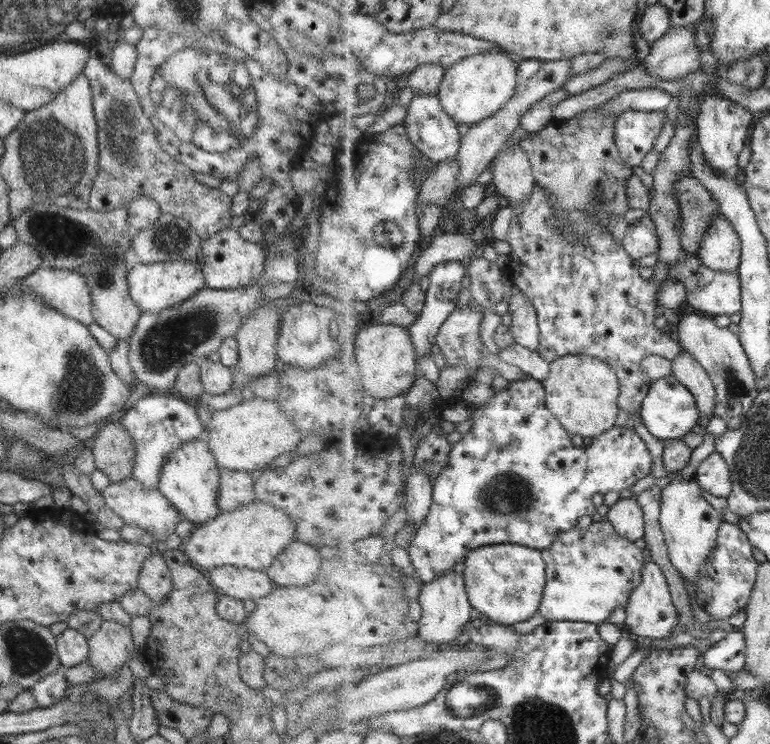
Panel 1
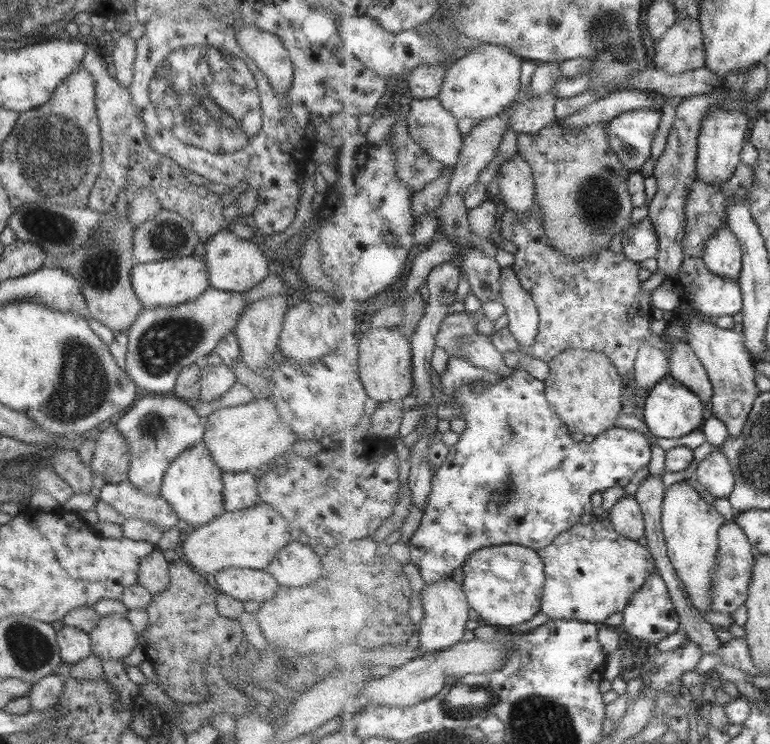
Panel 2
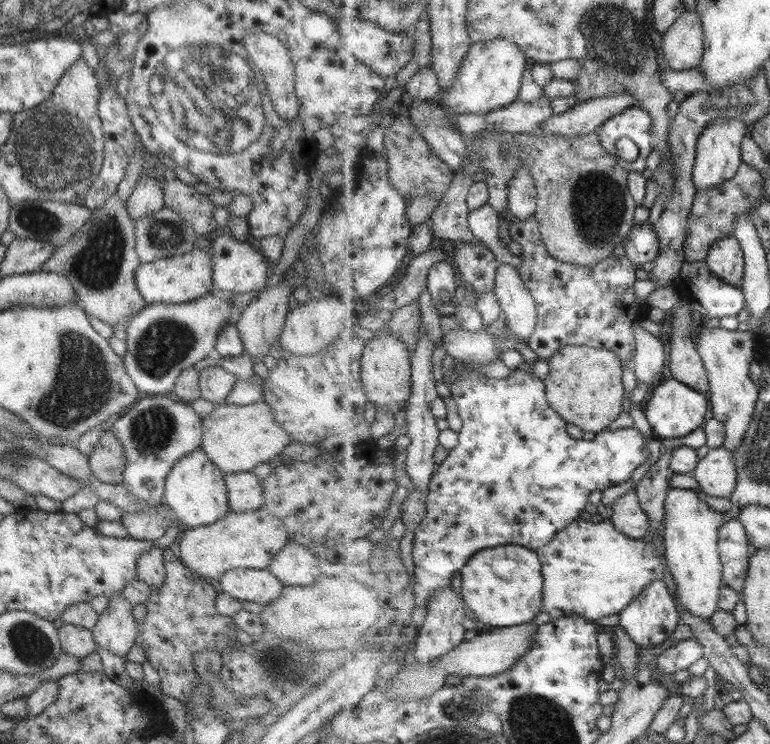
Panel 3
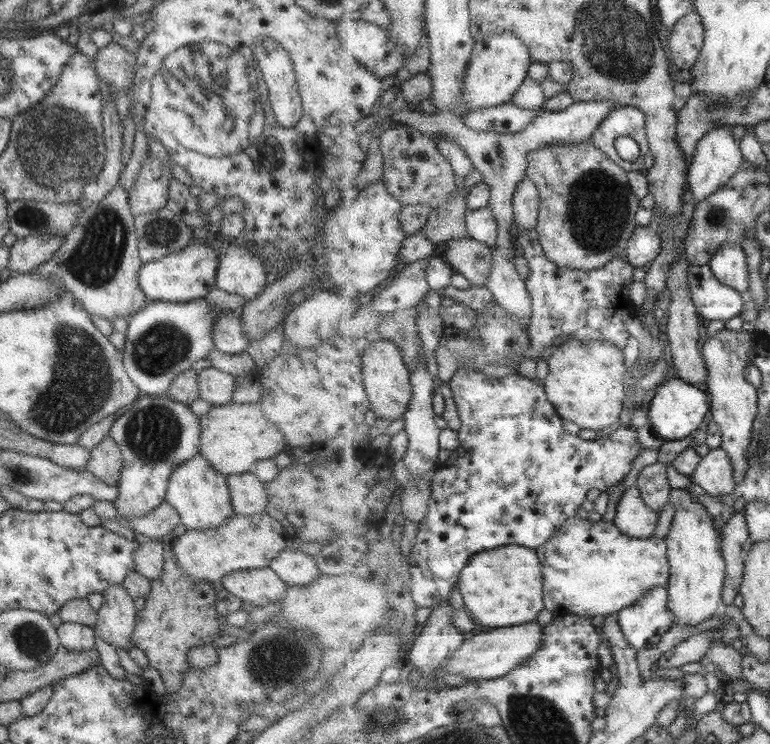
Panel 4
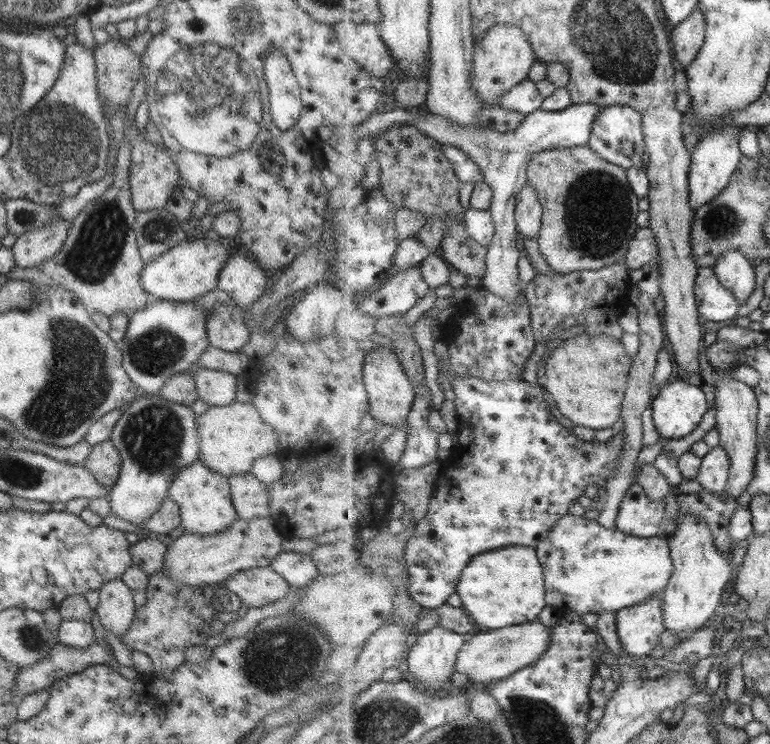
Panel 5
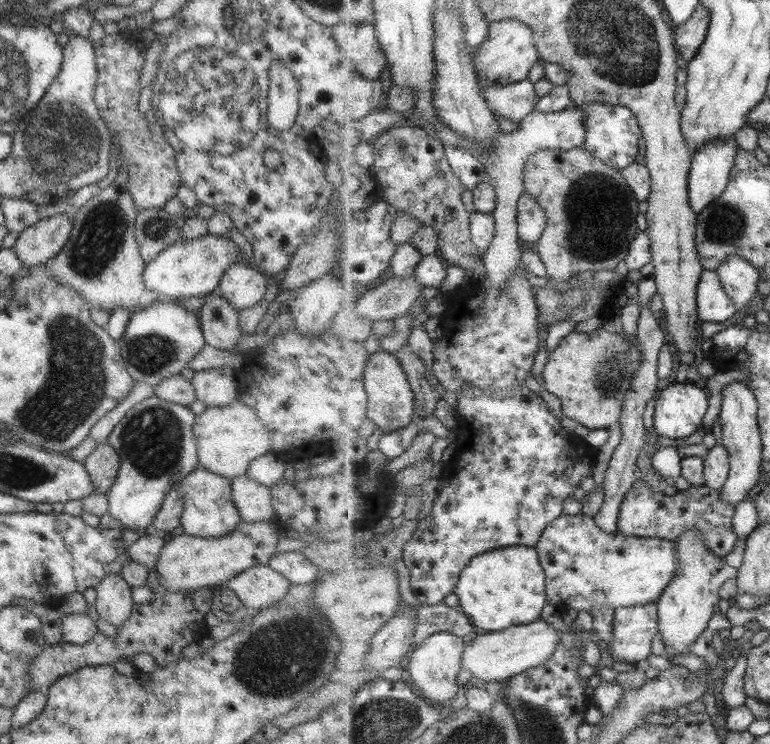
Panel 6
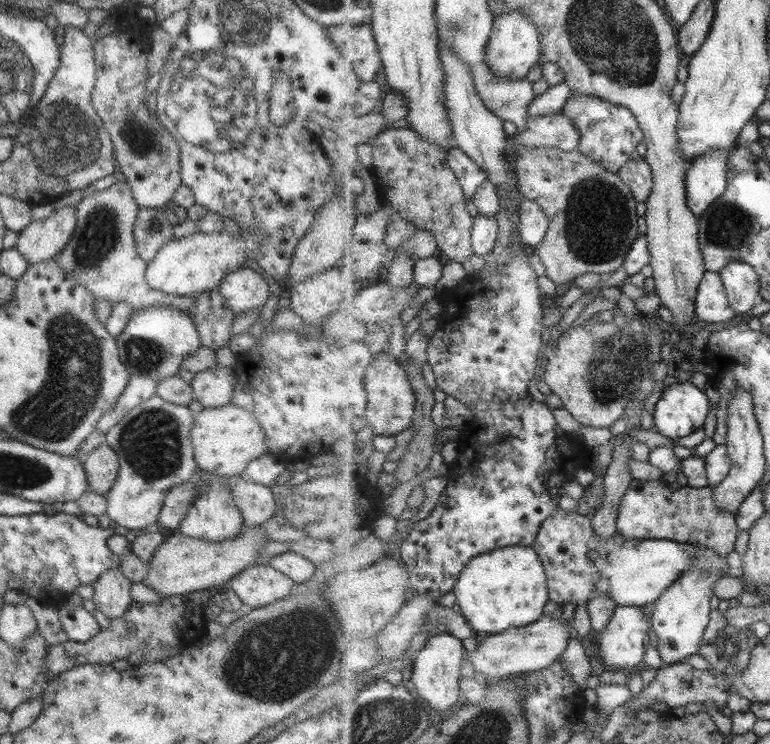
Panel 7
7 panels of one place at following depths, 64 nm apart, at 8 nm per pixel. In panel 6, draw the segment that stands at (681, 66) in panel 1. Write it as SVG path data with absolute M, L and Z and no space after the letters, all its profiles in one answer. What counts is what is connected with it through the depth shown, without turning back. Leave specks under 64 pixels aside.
M702 4L697 7L695 14L685 24L675 29L675 45L681 58L688 64L697 57L699 50L706 42L710 14Z

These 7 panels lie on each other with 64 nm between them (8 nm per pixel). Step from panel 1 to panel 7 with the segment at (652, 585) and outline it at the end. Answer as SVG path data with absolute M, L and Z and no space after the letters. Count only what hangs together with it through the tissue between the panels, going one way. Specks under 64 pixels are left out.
M618 606L615 609L613 618L603 632L599 632L599 649L601 662L605 671L619 668L631 668L641 664L645 660L645 654L649 650L649 630L653 629L653 618L645 614L645 610L637 606Z

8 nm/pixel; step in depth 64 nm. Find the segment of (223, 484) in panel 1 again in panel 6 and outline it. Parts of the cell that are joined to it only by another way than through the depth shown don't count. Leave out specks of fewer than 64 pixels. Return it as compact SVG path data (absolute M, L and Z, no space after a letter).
M243 474L230 478L230 495L242 522L265 522L274 519L268 486L263 486Z

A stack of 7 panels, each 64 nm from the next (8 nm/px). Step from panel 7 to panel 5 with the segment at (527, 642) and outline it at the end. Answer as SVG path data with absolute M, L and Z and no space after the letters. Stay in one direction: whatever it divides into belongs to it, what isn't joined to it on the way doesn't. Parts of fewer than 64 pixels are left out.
M540 621L477 633L463 645L455 671L467 675L471 685L489 684L533 666L543 658L550 642L550 628L543 626Z

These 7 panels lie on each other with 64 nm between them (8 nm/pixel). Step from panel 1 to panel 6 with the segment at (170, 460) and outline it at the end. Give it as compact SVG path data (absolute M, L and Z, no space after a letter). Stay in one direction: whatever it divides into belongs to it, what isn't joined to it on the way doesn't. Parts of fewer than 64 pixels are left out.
M197 465L190 473L183 475L173 487L178 490L183 503L180 527L184 534L217 538L229 534L241 522L239 513L231 500L230 479Z

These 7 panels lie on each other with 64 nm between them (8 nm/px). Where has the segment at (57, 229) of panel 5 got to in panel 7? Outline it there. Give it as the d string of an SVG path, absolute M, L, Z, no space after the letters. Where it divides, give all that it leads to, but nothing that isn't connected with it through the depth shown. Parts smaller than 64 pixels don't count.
M59 203L47 218L31 221L18 232L15 250L29 265L52 260L71 238L75 223L75 207Z

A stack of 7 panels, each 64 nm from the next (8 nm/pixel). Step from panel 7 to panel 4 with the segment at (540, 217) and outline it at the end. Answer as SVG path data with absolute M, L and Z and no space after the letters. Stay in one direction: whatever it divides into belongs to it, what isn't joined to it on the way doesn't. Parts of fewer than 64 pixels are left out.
M528 176L521 180L513 197L515 226L522 229L535 229L538 225L541 199L535 182Z

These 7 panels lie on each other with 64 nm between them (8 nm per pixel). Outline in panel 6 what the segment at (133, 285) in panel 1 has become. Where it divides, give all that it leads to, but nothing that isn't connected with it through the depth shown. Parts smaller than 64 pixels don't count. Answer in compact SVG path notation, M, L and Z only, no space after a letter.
M202 235L194 239L180 238L164 248L146 263L142 272L145 288L159 294L164 300L174 301L217 291L223 271L241 259L237 245L227 236Z

